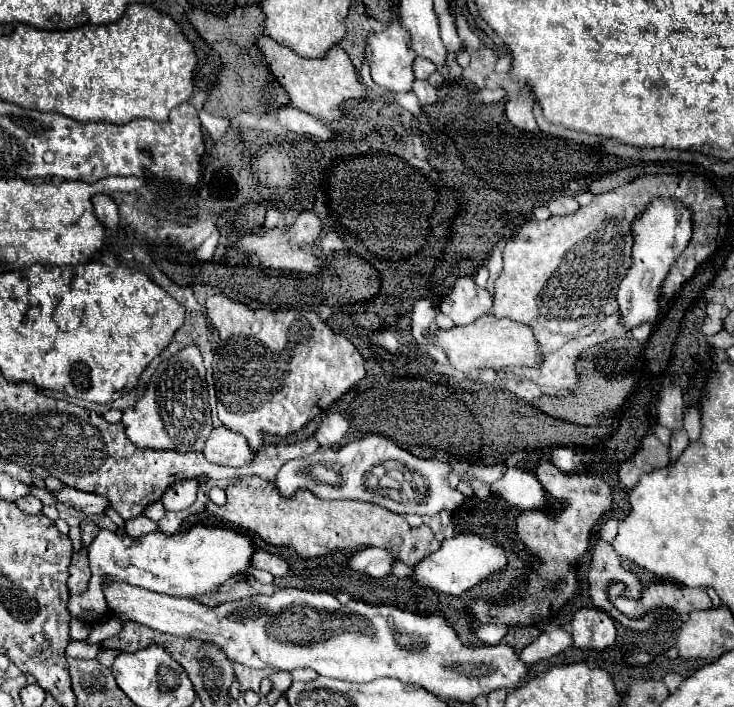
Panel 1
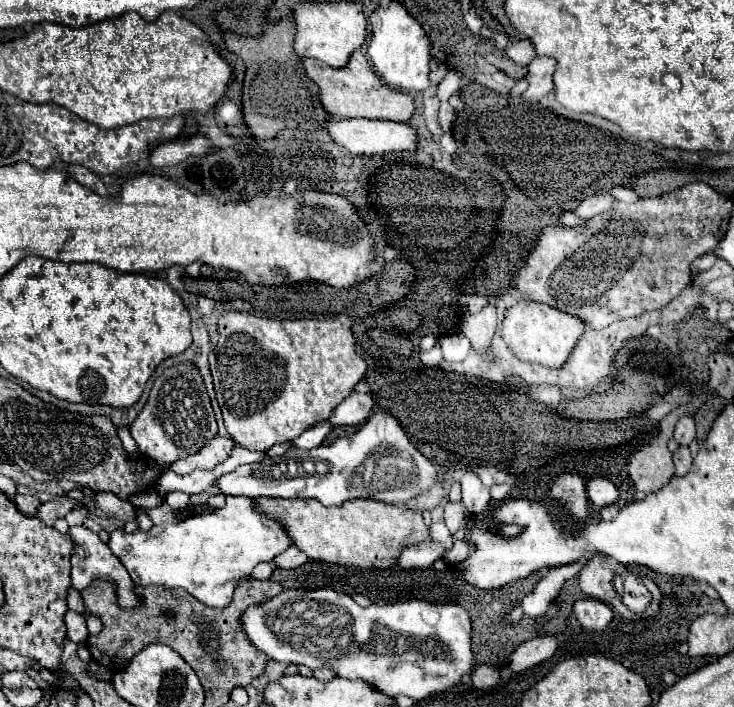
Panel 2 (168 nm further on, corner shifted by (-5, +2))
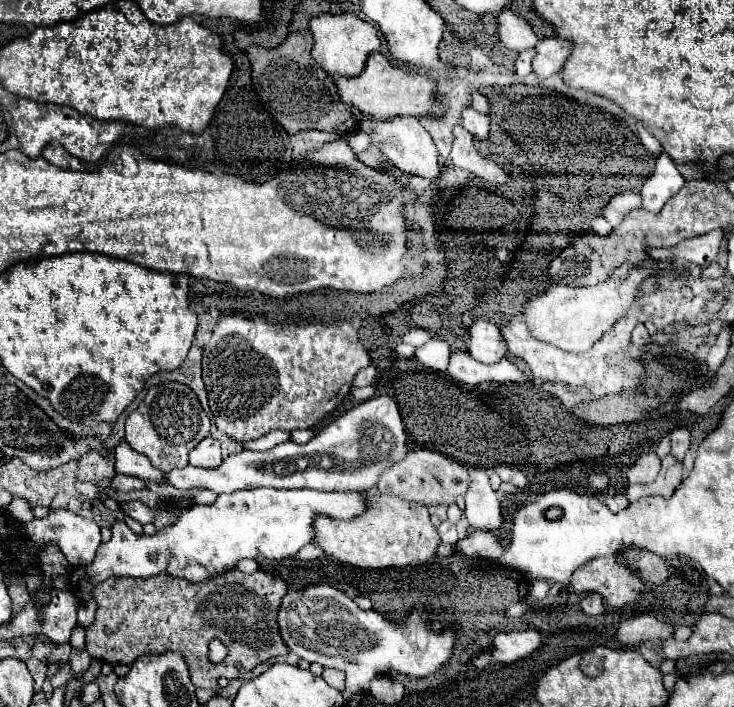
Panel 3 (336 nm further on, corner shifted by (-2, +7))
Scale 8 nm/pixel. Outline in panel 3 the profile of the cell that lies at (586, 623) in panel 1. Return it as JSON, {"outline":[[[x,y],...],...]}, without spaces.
{"outline":[[[587,593],[583,599],[581,599],[581,611],[585,613],[585,615],[601,615],[603,611],[605,611],[605,607],[603,607],[603,599],[601,599],[601,595],[597,595],[597,593]]]}

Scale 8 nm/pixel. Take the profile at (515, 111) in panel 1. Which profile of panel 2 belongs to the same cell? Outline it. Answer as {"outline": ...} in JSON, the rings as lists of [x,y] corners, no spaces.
{"outline":[[[536,56],[528,66],[528,76],[526,78],[528,78],[530,86],[526,88],[522,98],[528,100],[530,104],[536,104],[536,100],[540,100],[544,94],[548,94],[554,88],[554,84],[552,84],[554,70],[556,70],[556,60],[554,58]]]}

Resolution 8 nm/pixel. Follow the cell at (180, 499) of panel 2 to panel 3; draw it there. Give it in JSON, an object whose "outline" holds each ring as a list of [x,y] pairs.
{"outline":[[[121,441],[115,447],[115,471],[123,475],[139,477],[155,485],[165,485],[165,473],[153,467],[151,461],[145,455],[137,453],[127,441]]]}

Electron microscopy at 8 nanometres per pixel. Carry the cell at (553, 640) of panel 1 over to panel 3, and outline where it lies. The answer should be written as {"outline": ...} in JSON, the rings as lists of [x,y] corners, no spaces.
{"outline":[[[537,629],[499,633],[493,641],[493,657],[495,661],[509,665],[537,651],[539,645],[541,645],[541,633]]]}

